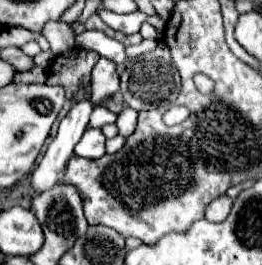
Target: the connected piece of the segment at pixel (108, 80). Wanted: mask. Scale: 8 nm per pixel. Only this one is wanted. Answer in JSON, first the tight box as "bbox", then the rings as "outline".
{"bbox":[91,56,119,106],"outline":[[[105,56],[99,58],[99,62],[93,68],[91,90],[93,90],[93,106],[97,106],[103,98],[113,96],[119,90],[119,74],[117,64],[113,60]]]}

